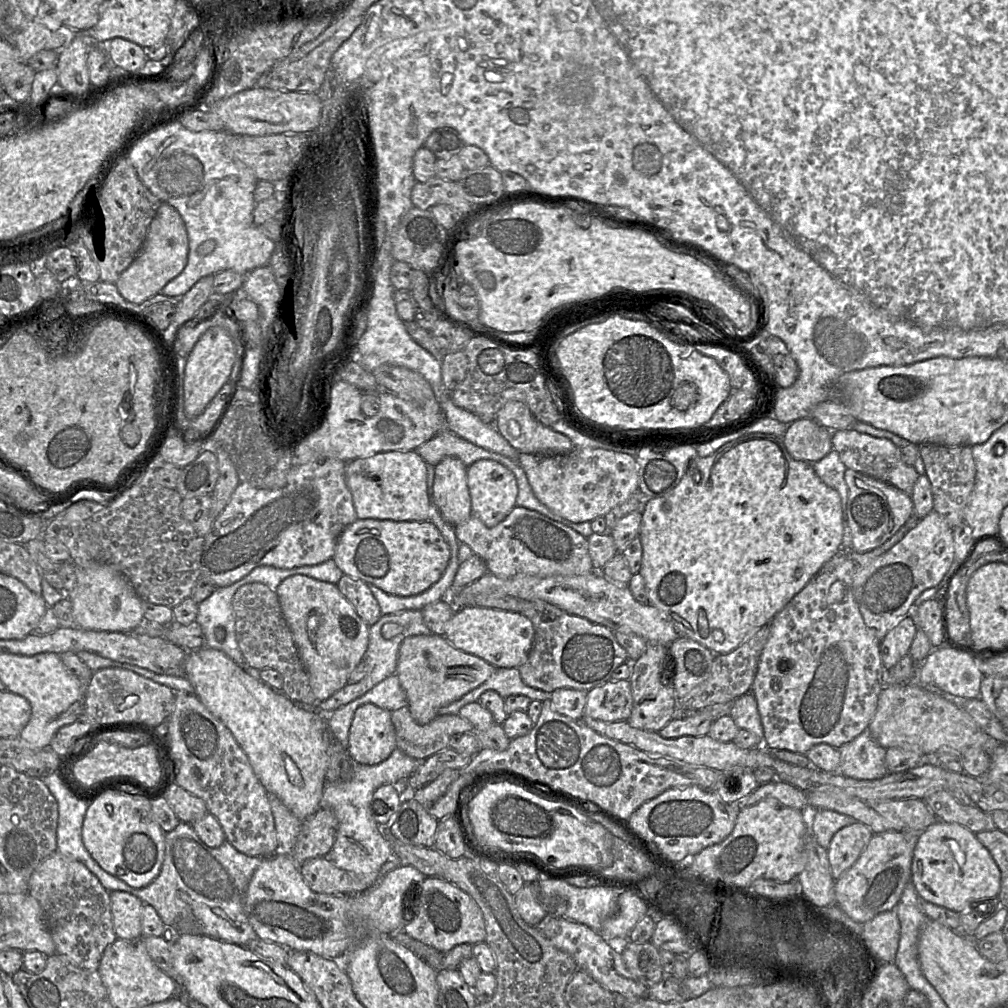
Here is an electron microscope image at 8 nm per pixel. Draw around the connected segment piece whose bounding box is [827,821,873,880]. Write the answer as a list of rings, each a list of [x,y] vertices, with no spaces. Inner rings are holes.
[[[858,821],[841,828],[834,834],[827,849],[834,880],[839,879],[855,864],[872,836],[873,832],[870,828]]]

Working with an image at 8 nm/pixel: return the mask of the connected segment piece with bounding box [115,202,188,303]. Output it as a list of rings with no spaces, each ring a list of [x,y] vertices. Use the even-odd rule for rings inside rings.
[[[162,202],[153,217],[142,248],[130,266],[124,270],[115,285],[128,301],[141,303],[158,294],[164,286],[185,268],[188,258],[188,236],[179,212]]]

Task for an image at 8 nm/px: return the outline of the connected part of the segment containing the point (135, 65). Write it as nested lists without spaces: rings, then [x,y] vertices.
[[[115,37],[103,45],[114,64],[126,71],[140,71],[148,59],[143,47],[121,37]]]

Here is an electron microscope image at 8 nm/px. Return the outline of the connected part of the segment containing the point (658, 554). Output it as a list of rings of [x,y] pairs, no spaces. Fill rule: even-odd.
[[[753,433],[753,434],[744,435],[738,439],[726,443],[725,445],[723,445],[721,448],[719,448],[717,451],[715,451],[712,455],[708,457],[697,456],[696,458],[692,459],[689,462],[687,470],[684,476],[682,477],[681,481],[679,482],[679,484],[668,494],[657,498],[652,498],[648,502],[646,502],[646,504],[642,507],[641,511],[643,517],[642,517],[639,537],[643,546],[643,558],[642,558],[642,567],[639,573],[641,573],[645,579],[649,604],[659,609],[672,622],[672,624],[674,625],[675,629],[680,634],[680,636],[685,636],[699,642],[700,644],[710,649],[715,654],[727,654],[733,651],[738,646],[740,646],[746,640],[746,638],[755,630],[758,630],[762,626],[769,625],[771,619],[779,611],[781,611],[788,604],[788,602],[790,602],[790,600],[798,592],[800,592],[816,574],[818,574],[822,566],[832,556],[838,553],[842,547],[843,520],[842,520],[842,503],[841,503],[841,498],[839,493],[835,489],[827,486],[817,476],[812,463],[794,459],[787,451],[783,442],[783,437],[775,437],[768,434]],[[715,629],[720,629],[724,632],[725,639],[723,642],[719,643],[714,639],[713,631]]]

